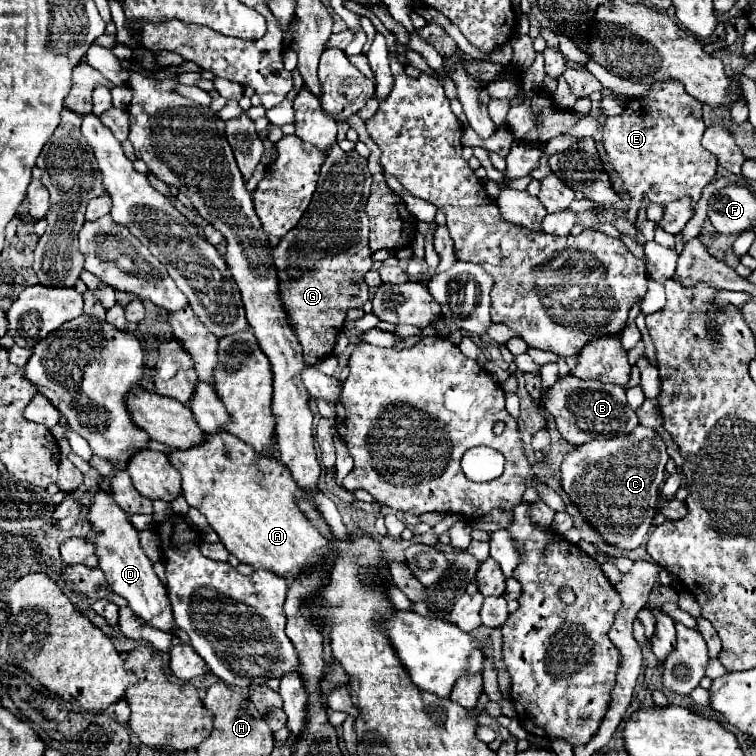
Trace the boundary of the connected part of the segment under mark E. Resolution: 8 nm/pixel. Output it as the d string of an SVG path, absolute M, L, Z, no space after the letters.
M676 79L654 81L650 85L648 95L632 97L626 103L622 115L604 119L602 143L604 143L606 155L608 155L610 169L614 173L618 173L618 177L622 179L624 191L628 191L628 195L630 195L628 221L634 221L644 199L659 205L666 205L670 201L688 197L692 201L692 211L696 209L696 203L702 197L702 189L714 179L716 165L718 165L716 157L700 145L704 129L706 129L706 125L702 121L702 103L694 101L694 97L690 97L686 93L682 81L676 81Z

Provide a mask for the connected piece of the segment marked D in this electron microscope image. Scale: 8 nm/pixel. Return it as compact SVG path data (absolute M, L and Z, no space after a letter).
M98 489L96 495L92 497L92 505L88 509L88 523L92 525L92 531L96 533L94 545L96 545L96 555L98 555L98 567L106 575L110 589L116 595L124 597L128 601L128 607L140 619L144 619L146 625L176 635L178 627L174 623L166 585L154 573L152 561L146 557L144 549L138 543L138 531L130 523L128 513L122 507L118 507L118 503L112 499L110 489Z

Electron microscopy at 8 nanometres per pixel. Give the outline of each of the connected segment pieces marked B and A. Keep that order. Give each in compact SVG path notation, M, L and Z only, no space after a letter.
M566 375L554 387L544 389L542 397L546 397L546 411L552 413L560 435L572 445L582 445L594 437L626 435L638 425L638 417L626 403L626 391L620 385L582 381L574 375Z
M226 431L206 433L200 445L174 449L168 453L168 459L182 475L182 495L186 503L208 519L220 543L242 563L294 579L310 565L328 557L326 539L294 505L298 487L278 459L254 453L250 445Z

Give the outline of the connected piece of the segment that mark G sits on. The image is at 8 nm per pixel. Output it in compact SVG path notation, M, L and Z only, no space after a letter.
M338 145L330 151L326 157L316 193L298 221L298 225L280 239L280 243L274 247L274 267L278 271L278 291L280 291L280 301L286 309L288 321L296 331L298 343L302 345L304 353L304 365L312 367L316 361L328 357L336 345L338 333L344 327L346 311L350 307L362 307L368 301L368 285L364 283L366 271L372 269L372 251L368 247L368 217L364 213L366 209L366 199L370 193L370 183L372 175L368 171L368 161L360 157L356 151L344 153Z

